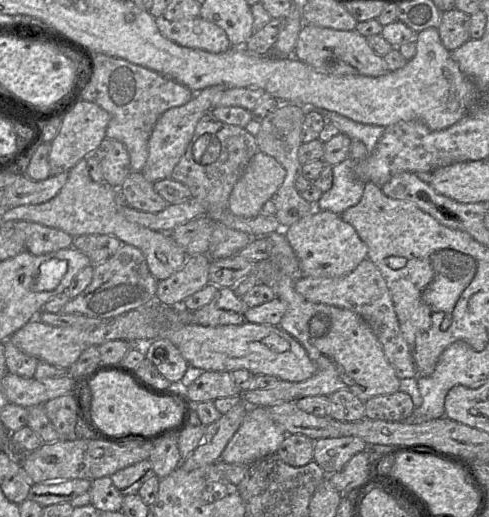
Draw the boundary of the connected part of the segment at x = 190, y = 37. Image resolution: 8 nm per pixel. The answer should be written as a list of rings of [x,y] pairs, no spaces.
[[[162,16],[156,20],[161,25],[162,35],[180,46],[211,53],[223,53],[232,47],[221,27],[201,17],[168,21]]]

